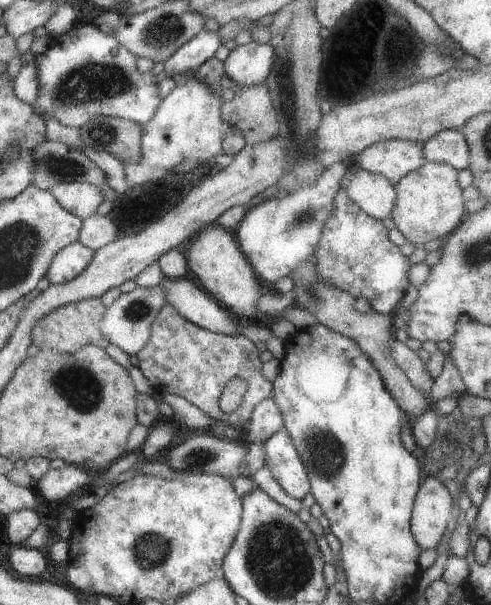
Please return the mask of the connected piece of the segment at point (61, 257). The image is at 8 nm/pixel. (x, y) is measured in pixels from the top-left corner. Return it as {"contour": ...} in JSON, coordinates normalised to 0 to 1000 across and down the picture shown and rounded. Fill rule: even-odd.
{"contour":[[[153,397],[108,421],[90,456],[102,471],[136,466],[171,446],[189,418],[191,413]]]}

